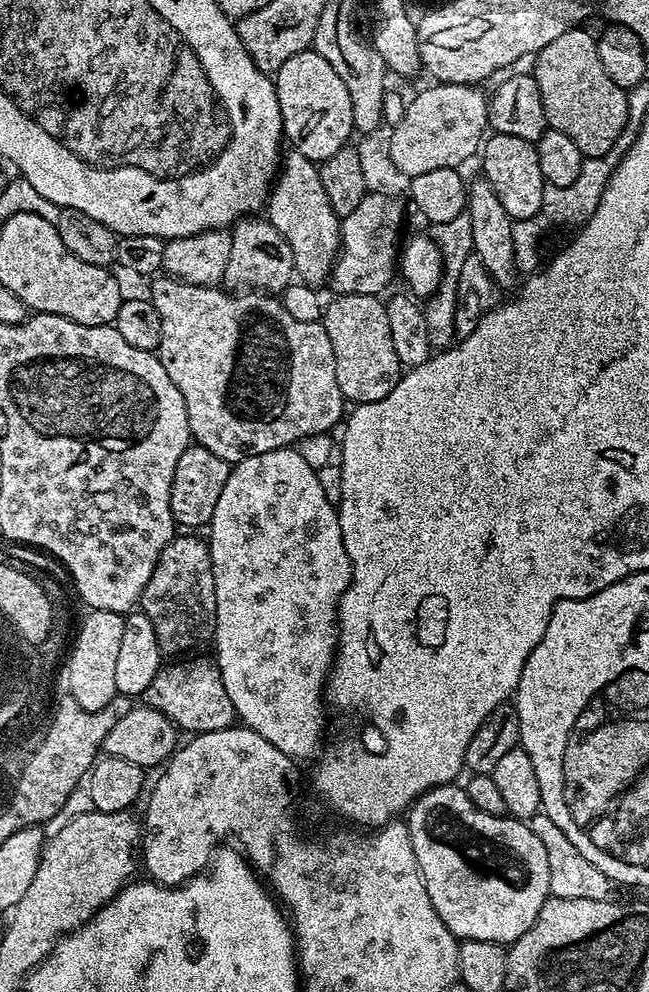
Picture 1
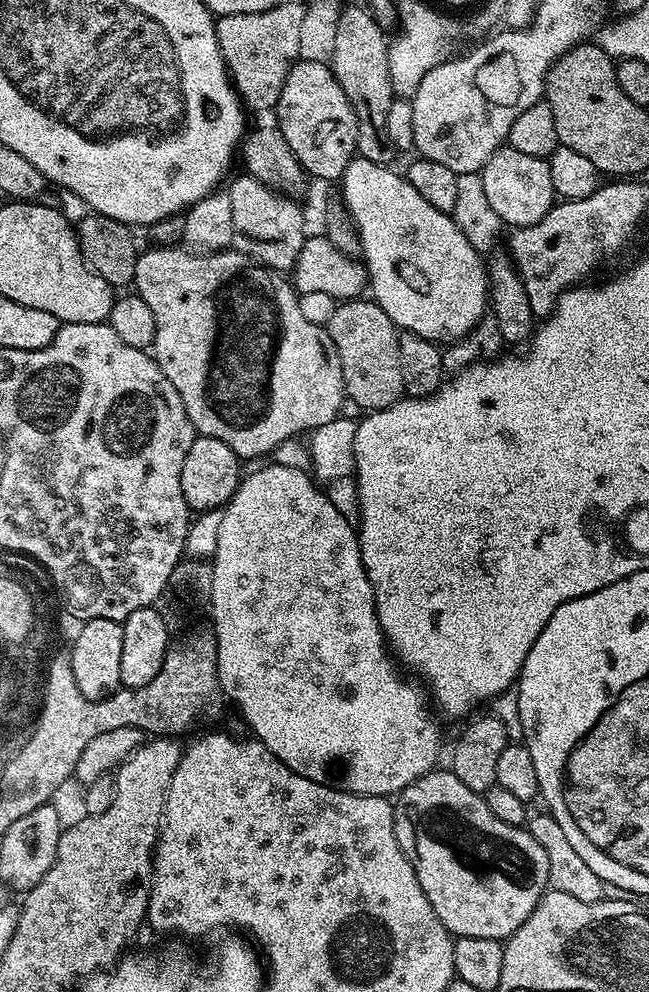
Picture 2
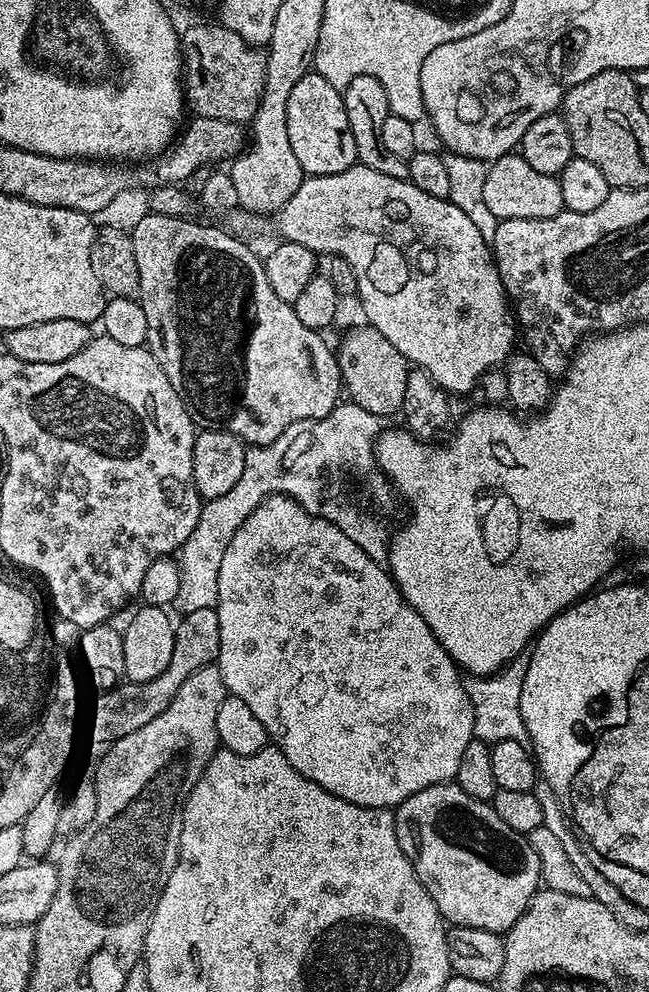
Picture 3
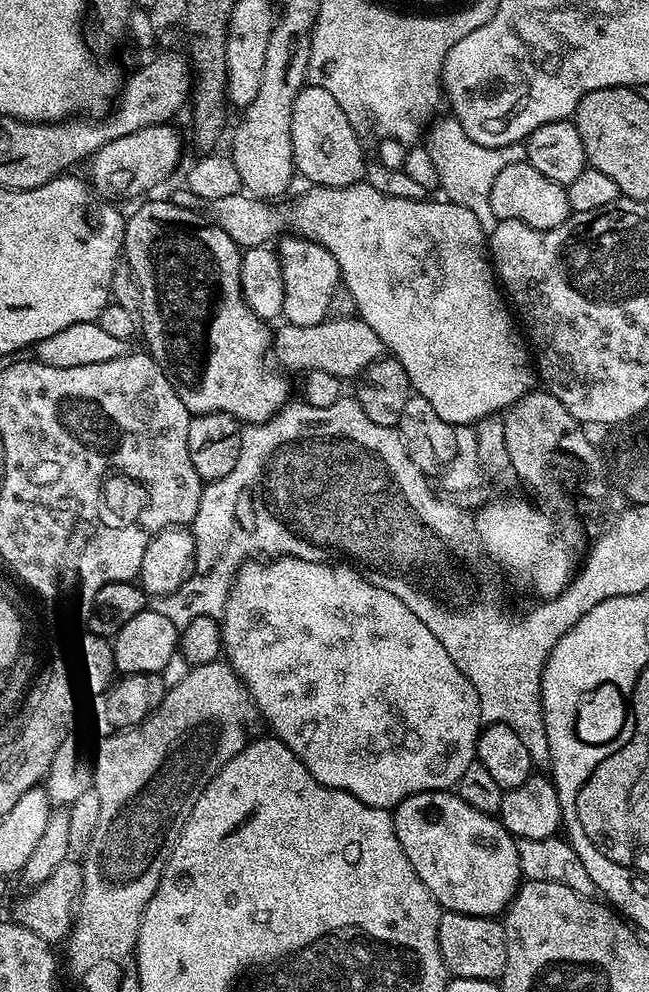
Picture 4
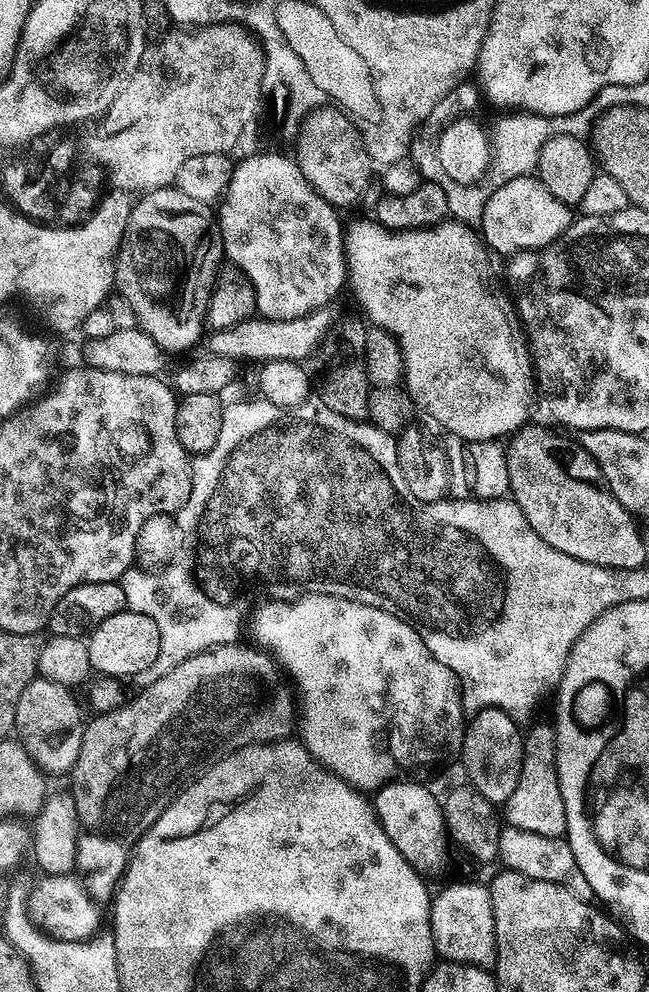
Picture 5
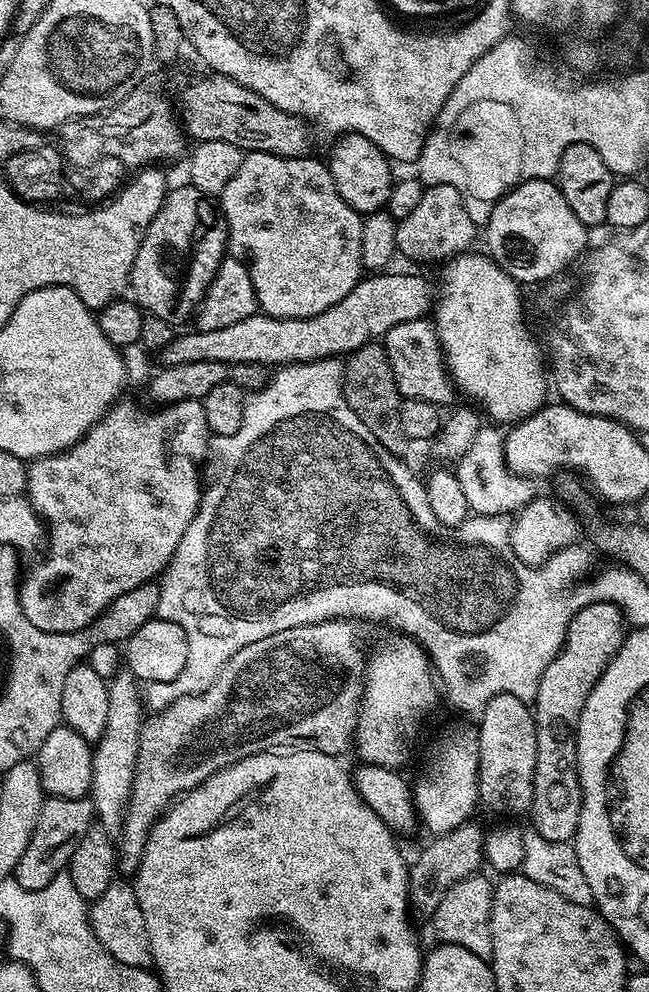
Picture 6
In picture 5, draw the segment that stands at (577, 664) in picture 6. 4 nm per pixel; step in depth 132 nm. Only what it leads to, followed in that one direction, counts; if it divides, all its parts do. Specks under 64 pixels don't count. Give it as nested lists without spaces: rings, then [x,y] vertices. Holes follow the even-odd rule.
[[[548,723],[540,725],[538,728],[532,729],[530,732],[525,731],[524,737],[524,753],[522,754],[522,774],[518,774],[518,787],[514,789],[514,794],[510,794],[507,804],[503,805],[502,816],[506,821],[507,827],[517,828],[518,830],[531,830],[534,834],[542,834],[546,838],[554,838],[555,836],[563,837],[568,831],[566,826],[566,802],[562,802],[562,790],[558,784],[558,766],[556,765],[556,733],[553,727]]]

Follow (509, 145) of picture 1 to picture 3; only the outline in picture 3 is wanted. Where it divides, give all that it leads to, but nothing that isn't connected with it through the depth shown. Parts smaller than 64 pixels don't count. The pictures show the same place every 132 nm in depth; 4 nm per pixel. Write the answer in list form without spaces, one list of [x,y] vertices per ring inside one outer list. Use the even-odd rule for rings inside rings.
[[[519,154],[500,156],[488,164],[486,186],[482,186],[482,198],[486,198],[486,206],[490,209],[490,214],[496,216],[497,221],[510,218],[555,218],[559,212],[565,211],[559,179],[534,170],[534,166],[530,166],[530,162],[526,162]]]

